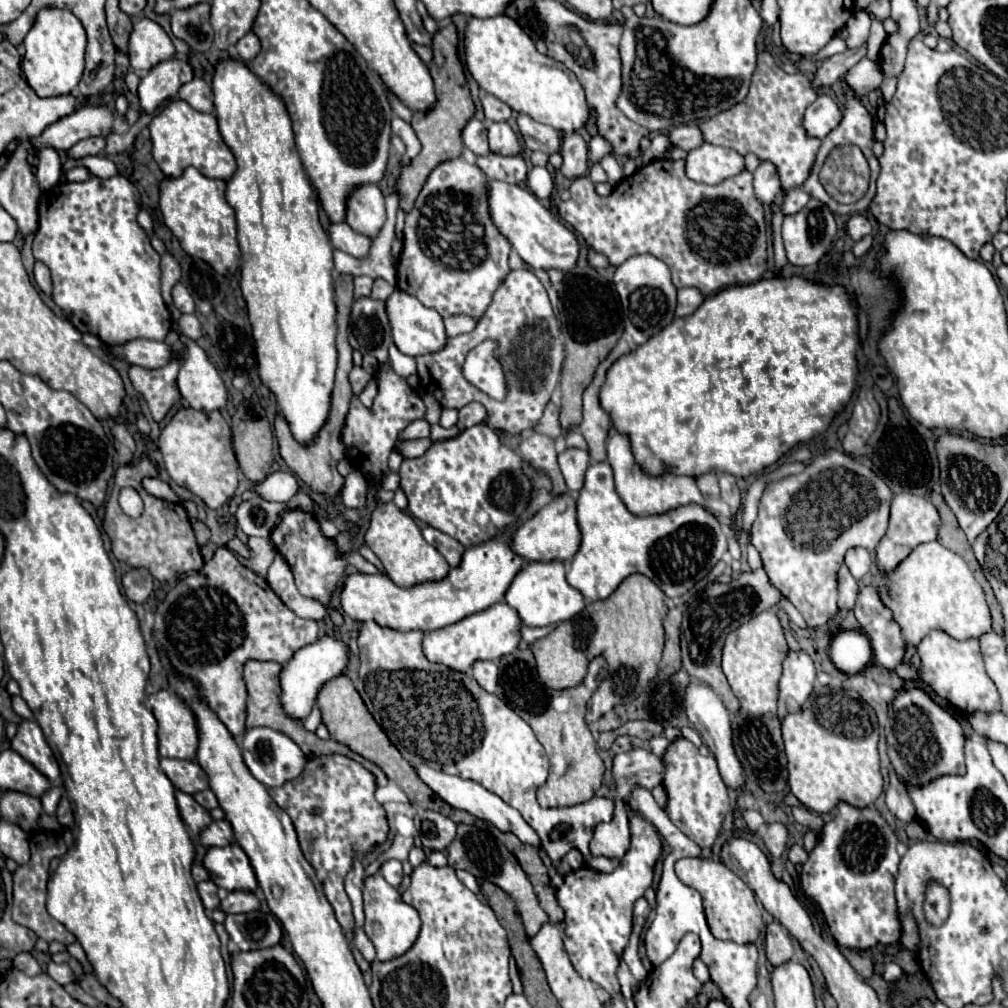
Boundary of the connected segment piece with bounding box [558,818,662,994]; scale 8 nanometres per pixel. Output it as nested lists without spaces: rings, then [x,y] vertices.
[[[630,818],[630,832],[630,850],[614,872],[602,874],[592,868],[578,868],[558,888],[558,902],[566,912],[564,948],[570,962],[582,978],[600,984],[608,994],[620,992],[616,968],[632,932],[632,906],[650,888],[654,864],[662,854],[662,840],[654,828],[648,828],[648,822]]]

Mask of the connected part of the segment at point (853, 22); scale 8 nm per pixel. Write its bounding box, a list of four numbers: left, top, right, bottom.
[846,10,872,48]

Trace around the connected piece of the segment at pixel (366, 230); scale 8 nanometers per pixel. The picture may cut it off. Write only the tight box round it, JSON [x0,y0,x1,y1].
[346,184,386,240]

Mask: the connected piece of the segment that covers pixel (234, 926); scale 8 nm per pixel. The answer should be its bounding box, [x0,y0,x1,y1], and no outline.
[224,910,282,950]

